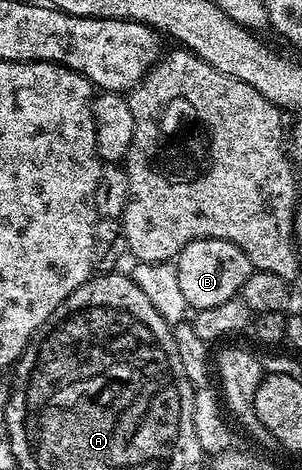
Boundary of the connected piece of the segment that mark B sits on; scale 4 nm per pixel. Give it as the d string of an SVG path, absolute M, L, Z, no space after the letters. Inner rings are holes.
M212 237L191 241L177 256L175 262L183 297L187 297L189 305L196 307L198 311L223 305L223 301L234 298L247 281L247 277L255 270L241 247L236 247L226 239Z

